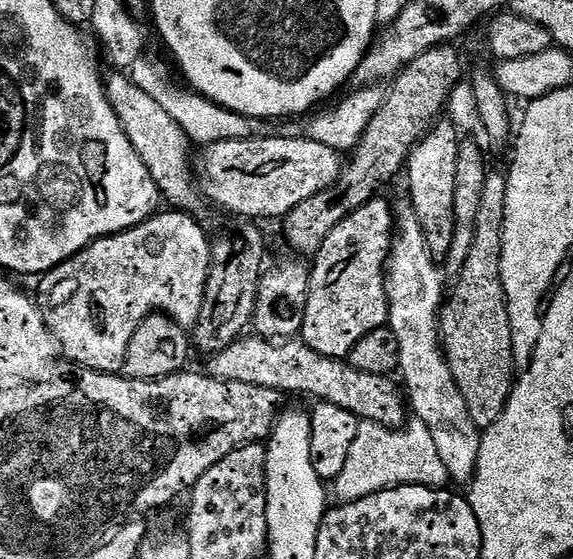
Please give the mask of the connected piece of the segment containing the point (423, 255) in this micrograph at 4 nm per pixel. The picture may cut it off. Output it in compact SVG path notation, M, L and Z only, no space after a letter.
M404 202L401 208L395 209L394 232L384 285L388 291L387 327L398 340L398 372L404 375L402 384L406 389L406 400L415 419L421 420L430 430L430 438L434 438L434 446L438 446L442 466L446 466L449 477L467 485L476 473L482 432L476 427L474 418L470 418L466 398L462 398L442 351L440 306L446 294L446 284L444 288L444 280L436 269L437 261L426 246L422 226L411 203Z

